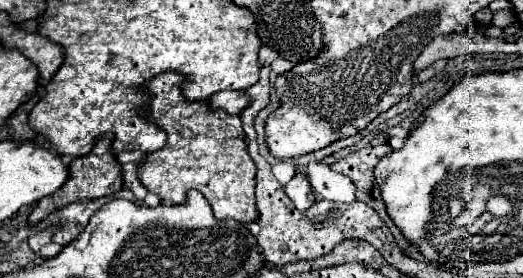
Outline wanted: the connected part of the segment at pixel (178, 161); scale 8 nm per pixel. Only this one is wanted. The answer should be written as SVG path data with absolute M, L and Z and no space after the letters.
M178 72L158 74L148 84L150 120L168 132L168 142L162 150L146 156L146 162L138 170L140 182L162 198L164 204L182 204L188 190L198 190L208 200L218 220L232 218L236 222L254 222L258 208L254 204L254 172L256 164L246 150L246 136L240 116L210 110L208 100L190 102L180 92L180 84L186 78Z

